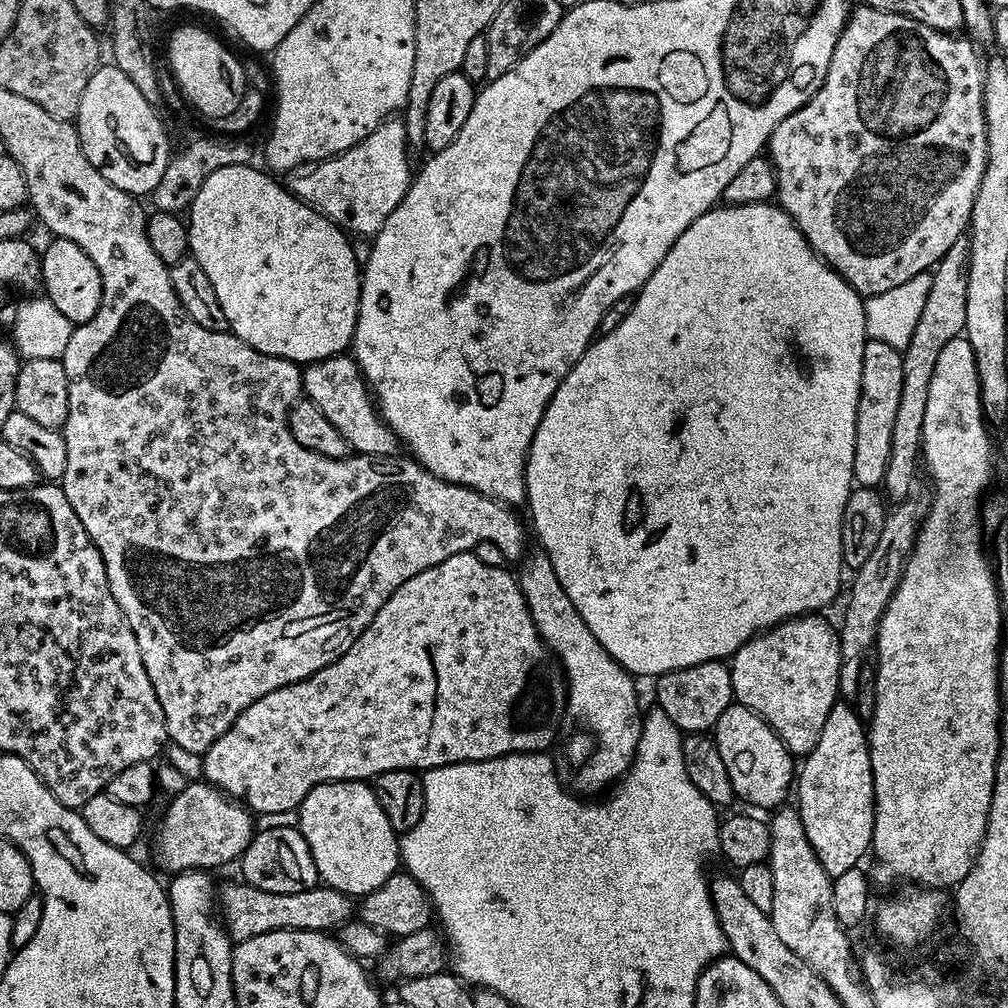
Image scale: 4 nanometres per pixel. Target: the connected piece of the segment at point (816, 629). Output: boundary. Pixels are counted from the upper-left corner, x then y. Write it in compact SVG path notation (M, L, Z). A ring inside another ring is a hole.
M809 614L806 616L796 616L792 620L782 620L775 628L770 628L766 632L759 633L746 641L732 657L730 657L730 667L732 670L732 695L735 703L746 706L754 714L758 714L772 729L778 734L778 738L782 738L782 742L792 753L793 757L803 758L807 756L810 750L814 750L814 746L818 742L818 734L822 734L822 726L826 723L826 717L829 716L830 710L838 702L840 696L840 683L838 682L838 674L840 673L840 638L835 627L832 628L823 620L823 615Z

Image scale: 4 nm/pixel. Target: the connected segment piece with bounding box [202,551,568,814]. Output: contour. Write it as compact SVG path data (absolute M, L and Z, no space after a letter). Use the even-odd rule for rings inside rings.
M470 551L454 554L446 558L446 562L430 570L422 570L422 574L414 574L410 582L402 582L402 586L398 586L398 590L394 590L394 594L386 598L382 610L374 614L370 626L352 643L350 650L342 654L342 658L302 682L282 686L258 698L258 702L242 710L242 714L232 723L232 728L226 730L226 734L222 734L222 738L218 738L218 742L214 742L208 752L203 753L203 779L233 800L239 800L253 813L275 814L299 809L300 803L304 801L306 794L310 794L310 790L314 790L314 786L329 784L335 780L368 782L386 770L427 770L447 764L489 760L511 752L542 752L551 749L551 744L557 743L558 733L562 728L564 708L568 705L568 685L560 661L553 656L552 649L545 645L544 639L538 634L534 618L530 618L519 579L513 573L511 576L508 571L507 567L495 568L486 566L486 562L478 562L475 551Z

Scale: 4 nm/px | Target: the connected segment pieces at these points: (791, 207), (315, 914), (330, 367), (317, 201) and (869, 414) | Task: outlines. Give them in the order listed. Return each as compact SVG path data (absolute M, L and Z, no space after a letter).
M863 6L857 8L857 12L855 9L849 15L848 23L844 25L838 38L838 46L834 46L834 54L830 58L824 81L802 107L794 110L794 114L782 118L778 126L774 126L766 145L766 155L776 171L775 203L796 223L806 242L823 258L824 263L831 266L861 297L867 298L874 294L886 294L886 290L894 290L894 286L902 286L902 282L910 282L910 278L935 268L946 250L954 246L959 236L965 235L974 198L988 165L984 125L986 60L981 49L967 38L939 32L902 14Z
M247 882L239 883L221 883L218 888L219 915L224 927L228 929L228 935L236 942L287 928L307 932L338 930L354 916L353 897L327 886L302 890L298 894L274 894Z
M341 354L316 360L303 369L302 375L303 395L314 402L322 414L326 414L327 421L338 430L338 434L342 434L342 438L346 438L353 453L373 458L392 458L397 455L397 438L381 416L372 389L351 355Z
M385 118L376 127L369 131L358 143L353 144L350 150L329 155L326 160L318 160L307 166L293 171L287 187L302 202L306 202L315 212L321 212L332 224L344 229L345 233L356 236L375 237L382 230L386 218L394 214L394 210L402 202L412 184L414 168L408 165L410 149L406 138L406 126L403 119Z
M867 340L862 354L862 386L858 398L858 418L854 434L853 481L859 487L879 487L886 474L886 462L890 462L890 433L894 430L894 418L898 415L898 402L902 399L901 349L886 346L886 342Z

